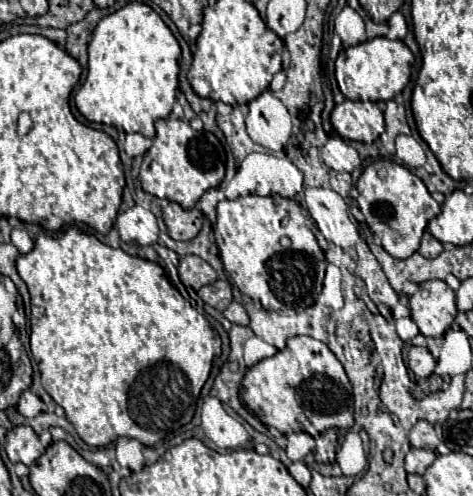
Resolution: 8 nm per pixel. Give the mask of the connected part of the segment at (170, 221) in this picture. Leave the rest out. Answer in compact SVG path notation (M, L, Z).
M169 202L163 208L163 220L173 240L193 240L201 230L203 214L197 208L185 210L179 204Z

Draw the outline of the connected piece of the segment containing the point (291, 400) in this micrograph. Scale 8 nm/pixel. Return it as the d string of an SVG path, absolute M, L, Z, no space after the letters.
M309 336L289 338L285 350L251 366L243 377L240 394L265 426L273 426L285 436L303 430L317 438L329 428L351 428L353 424L349 378L327 344Z

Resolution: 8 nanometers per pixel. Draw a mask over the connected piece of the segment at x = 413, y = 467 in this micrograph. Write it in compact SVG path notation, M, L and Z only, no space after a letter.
M411 448L405 456L405 470L409 474L425 474L425 470L433 464L437 454L433 450L419 450Z

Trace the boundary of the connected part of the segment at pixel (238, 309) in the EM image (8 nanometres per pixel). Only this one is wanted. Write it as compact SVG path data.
M231 302L223 314L225 314L225 318L231 320L233 324L239 324L239 326L247 326L247 324L249 324L249 316L247 316L243 304L239 304L239 302Z

